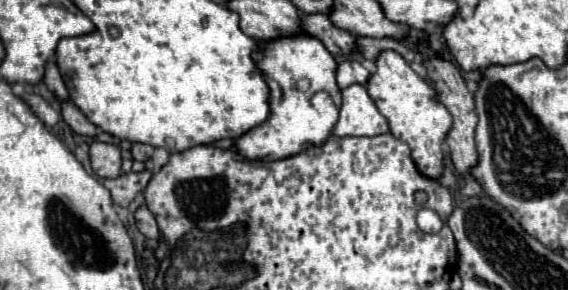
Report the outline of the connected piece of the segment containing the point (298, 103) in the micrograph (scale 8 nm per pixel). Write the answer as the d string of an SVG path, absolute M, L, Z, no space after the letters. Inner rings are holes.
M295 34L295 38L275 38L275 42L257 42L259 50L253 52L253 62L263 74L269 88L269 118L241 134L233 150L247 160L281 160L293 156L309 146L323 144L339 118L341 90L335 82L337 62L327 52L323 42L309 34ZM309 78L311 88L299 92L295 82Z

